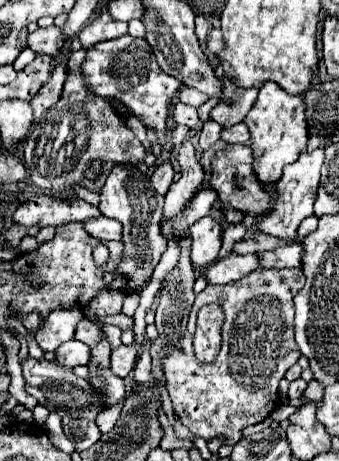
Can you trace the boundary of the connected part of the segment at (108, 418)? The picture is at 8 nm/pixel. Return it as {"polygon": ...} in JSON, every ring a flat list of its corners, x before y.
{"polygon":[[107,408,107,410,103,410,103,412,101,412,103,422,97,422,97,428,99,428,103,434,109,432,109,430,115,426,115,422,117,422,119,412,121,412,121,408]]}

